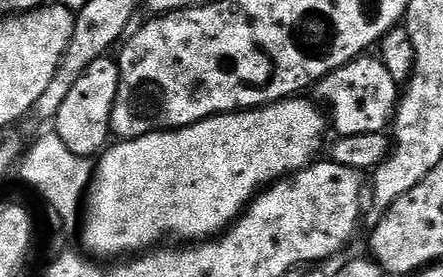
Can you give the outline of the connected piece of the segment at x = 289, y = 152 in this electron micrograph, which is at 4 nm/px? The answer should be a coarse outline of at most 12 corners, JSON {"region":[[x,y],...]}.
{"region":[[307,97],[98,156],[84,248],[222,235],[318,156]]}

